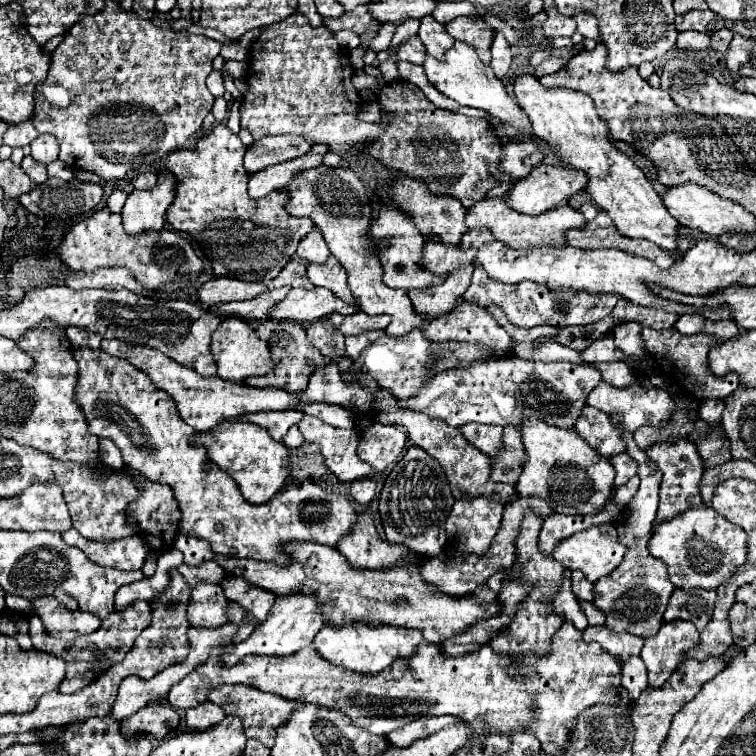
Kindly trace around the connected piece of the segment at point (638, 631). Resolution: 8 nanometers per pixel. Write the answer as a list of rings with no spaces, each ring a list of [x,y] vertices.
[[[612,416],[610,420],[614,426],[620,428],[620,436],[624,438],[626,452],[638,464],[638,476],[642,482],[640,482],[636,496],[622,510],[622,514],[616,522],[618,542],[624,544],[628,548],[628,552],[626,552],[624,560],[620,562],[620,566],[610,576],[600,578],[594,584],[594,604],[598,610],[602,610],[606,614],[606,624],[604,624],[606,628],[610,628],[614,632],[628,632],[628,634],[648,638],[660,630],[660,624],[664,622],[664,610],[666,610],[668,598],[674,590],[674,586],[668,580],[664,562],[656,560],[648,552],[648,542],[652,538],[652,524],[656,520],[656,510],[658,510],[658,488],[660,488],[662,476],[660,476],[660,470],[656,468],[656,464],[652,464],[652,460],[648,460],[646,452],[640,452],[640,448],[636,448],[632,432],[626,432],[620,426],[620,420],[616,416]]]

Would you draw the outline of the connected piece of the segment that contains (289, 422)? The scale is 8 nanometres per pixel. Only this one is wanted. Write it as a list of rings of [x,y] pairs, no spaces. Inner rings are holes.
[[[268,410],[268,412],[244,414],[244,416],[238,416],[236,420],[258,424],[258,426],[266,428],[268,434],[270,434],[274,440],[282,440],[284,434],[288,432],[288,428],[294,426],[294,424],[298,424],[302,416],[304,416],[304,414],[302,414],[302,412],[296,412],[296,410],[274,410],[274,412]]]

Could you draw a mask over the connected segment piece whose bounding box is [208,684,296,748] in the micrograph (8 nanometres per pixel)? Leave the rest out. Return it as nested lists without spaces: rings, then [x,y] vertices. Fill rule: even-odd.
[[[218,684],[216,688],[212,688],[208,692],[208,702],[220,706],[224,710],[224,714],[238,716],[242,720],[246,738],[256,738],[266,748],[272,748],[274,746],[276,728],[280,728],[280,724],[284,720],[288,720],[292,708],[296,708],[296,700],[284,700],[280,696],[272,696],[272,694],[260,692],[256,688],[248,688],[244,684]]]

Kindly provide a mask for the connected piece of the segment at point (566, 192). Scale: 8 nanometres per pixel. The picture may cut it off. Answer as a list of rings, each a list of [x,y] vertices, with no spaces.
[[[540,164],[530,172],[530,176],[514,182],[510,192],[506,194],[506,202],[508,202],[508,206],[512,206],[520,214],[536,216],[536,214],[542,214],[542,212],[558,206],[562,200],[568,200],[570,196],[578,194],[580,190],[586,188],[586,184],[588,184],[588,176],[582,170],[560,168],[560,166],[552,166],[552,164]]]

